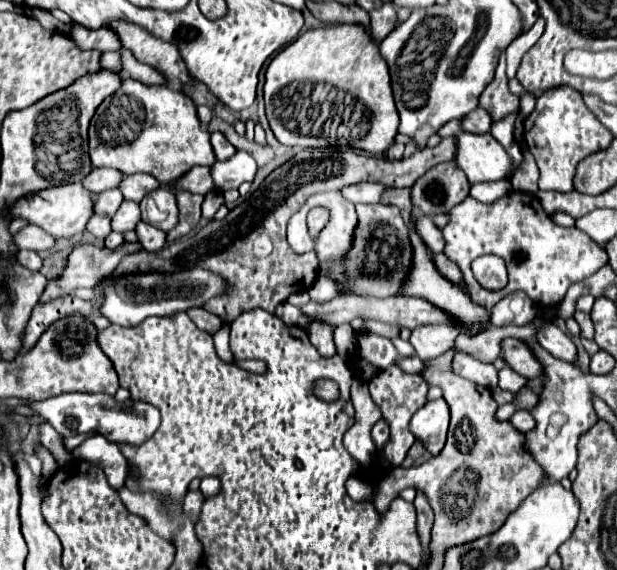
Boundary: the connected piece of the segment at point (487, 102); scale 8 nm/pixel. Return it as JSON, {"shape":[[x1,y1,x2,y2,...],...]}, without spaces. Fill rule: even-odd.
{"shape":[[501,54,497,72,493,82,485,88,485,92,479,98,479,106,489,112,493,120,499,120,507,116,515,108,515,94,509,92,507,88,507,76,505,76,505,56]]}

